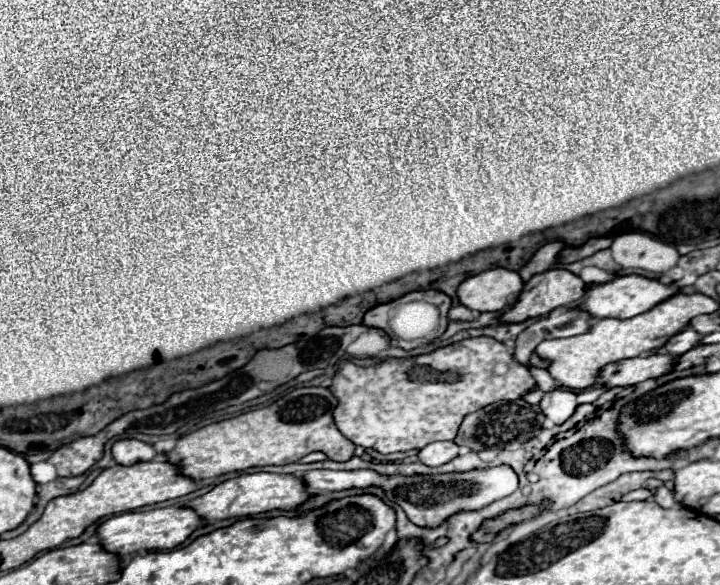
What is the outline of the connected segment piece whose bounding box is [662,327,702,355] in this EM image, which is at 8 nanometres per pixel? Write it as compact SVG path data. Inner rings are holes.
M688 327L688 329L684 329L682 333L674 335L674 337L662 347L662 351L668 351L668 353L672 353L672 355L684 355L686 351L698 347L700 343L702 343L702 335L696 333L692 327Z

